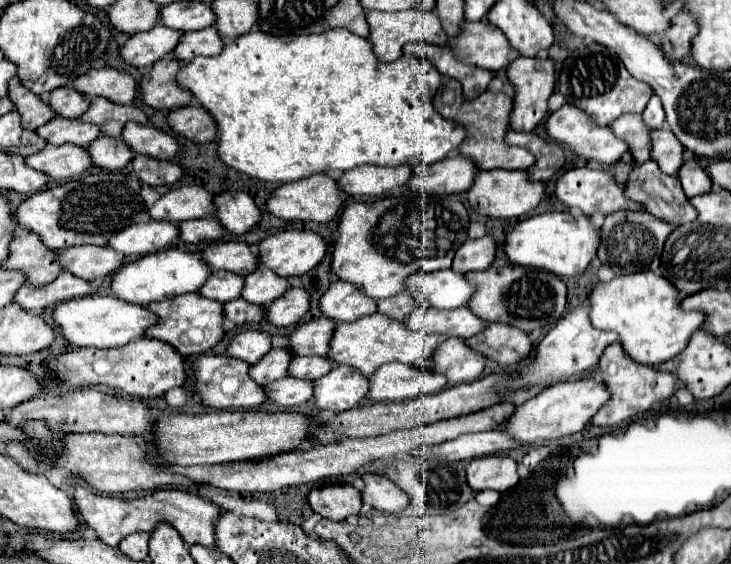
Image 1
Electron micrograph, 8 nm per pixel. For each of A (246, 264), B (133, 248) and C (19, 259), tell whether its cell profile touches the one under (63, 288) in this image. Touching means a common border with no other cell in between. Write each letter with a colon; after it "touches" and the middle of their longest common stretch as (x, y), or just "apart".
A: apart
B: apart
C: touches (44, 283)

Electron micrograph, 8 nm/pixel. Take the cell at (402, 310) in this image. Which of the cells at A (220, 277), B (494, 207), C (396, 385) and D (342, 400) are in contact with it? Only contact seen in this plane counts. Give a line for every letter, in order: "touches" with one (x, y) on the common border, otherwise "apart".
A: apart
B: apart
C: apart
D: apart

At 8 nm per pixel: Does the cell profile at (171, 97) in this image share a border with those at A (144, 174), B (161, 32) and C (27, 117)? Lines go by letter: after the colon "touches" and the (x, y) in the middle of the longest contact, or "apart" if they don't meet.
A: apart
B: touches (156, 61)
C: apart

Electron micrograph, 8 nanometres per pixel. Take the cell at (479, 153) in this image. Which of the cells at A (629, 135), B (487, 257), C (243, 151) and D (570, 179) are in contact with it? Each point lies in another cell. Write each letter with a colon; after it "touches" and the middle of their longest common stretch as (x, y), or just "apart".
A: apart
B: apart
C: touches (463, 133)
D: apart

